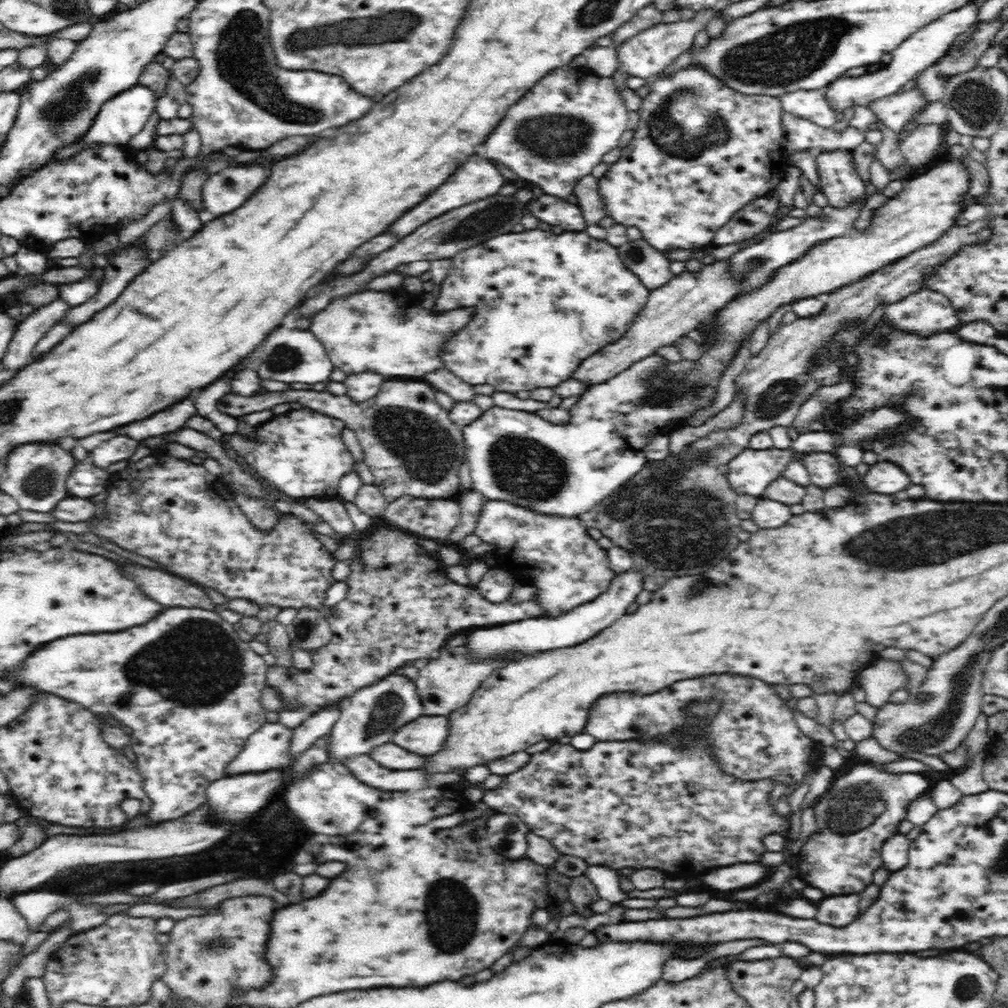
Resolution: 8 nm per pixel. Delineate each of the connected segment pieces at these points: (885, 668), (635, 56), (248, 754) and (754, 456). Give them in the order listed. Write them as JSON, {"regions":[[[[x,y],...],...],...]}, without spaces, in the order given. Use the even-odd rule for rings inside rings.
{"regions":[[[[874,657],[874,666],[862,670],[859,683],[866,691],[866,703],[878,708],[888,703],[892,692],[904,688],[906,677],[900,669],[899,662],[889,662]]],[[[704,9],[698,11],[695,14],[695,18],[690,21],[677,21],[674,23],[658,23],[651,28],[639,32],[635,36],[628,38],[622,44],[616,46],[616,57],[618,57],[618,70],[623,70],[624,73],[628,73],[632,76],[638,76],[638,78],[652,78],[656,76],[658,72],[662,72],[666,66],[670,66],[684,50],[691,48],[692,42],[694,42],[695,34],[698,34],[700,30],[706,28],[706,24],[714,14],[714,10]]],[[[266,722],[246,738],[244,750],[228,762],[228,776],[288,771],[296,756],[291,753],[293,729],[276,722]]],[[[748,448],[737,454],[729,466],[728,480],[739,494],[762,496],[768,476],[783,476],[784,460],[766,460],[766,450]]]]}

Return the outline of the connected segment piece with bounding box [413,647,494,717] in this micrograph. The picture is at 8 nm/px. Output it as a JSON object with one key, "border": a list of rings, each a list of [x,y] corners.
{"border":[[[444,647],[440,654],[436,656],[436,662],[432,662],[432,666],[425,666],[428,662],[419,665],[418,678],[413,682],[418,691],[422,706],[424,706],[424,716],[448,716],[450,712],[454,712],[456,708],[462,708],[468,704],[468,700],[472,698],[472,694],[476,692],[476,688],[480,688],[480,684],[486,680],[486,676],[490,676],[494,672],[494,666],[468,666],[468,662],[464,662],[464,658],[456,658],[456,654],[452,654],[452,647]]]}

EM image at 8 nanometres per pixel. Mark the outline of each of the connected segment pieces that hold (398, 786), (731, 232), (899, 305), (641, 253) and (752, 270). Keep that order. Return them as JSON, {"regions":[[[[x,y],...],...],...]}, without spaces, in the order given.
{"regions":[[[[360,754],[350,761],[342,761],[343,766],[360,782],[380,790],[414,791],[426,788],[443,788],[449,783],[460,782],[461,775],[456,772],[426,775],[421,770],[389,770],[376,763],[370,755]]],[[[773,193],[747,204],[714,234],[712,245],[734,244],[762,233],[770,226],[773,215],[778,212],[779,202],[779,196]]],[[[924,288],[886,305],[884,317],[888,329],[917,333],[922,337],[957,329],[961,325],[949,299],[944,294]]],[[[644,239],[626,241],[617,247],[618,254],[624,265],[636,273],[649,291],[655,290],[672,278],[673,274],[668,261],[662,252],[650,246]]],[[[864,194],[862,197],[848,202],[848,206],[844,208],[834,208],[828,205],[824,207],[824,218],[807,218],[799,226],[790,228],[789,230],[776,231],[767,239],[748,245],[740,249],[731,256],[731,269],[737,274],[743,274],[742,293],[748,293],[762,284],[784,264],[790,264],[792,260],[800,258],[802,254],[806,254],[806,250],[810,250],[810,246],[814,246],[818,240],[830,240],[834,236],[844,236],[848,231],[854,229],[854,224],[859,218],[862,208],[865,205],[868,196]]]]}

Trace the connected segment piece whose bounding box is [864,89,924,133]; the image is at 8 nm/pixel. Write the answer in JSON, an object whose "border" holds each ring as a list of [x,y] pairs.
{"border":[[[911,89],[902,94],[891,94],[882,96],[878,100],[870,100],[864,106],[881,120],[888,128],[895,133],[902,130],[902,126],[920,112],[922,108],[922,95],[918,89]]]}

